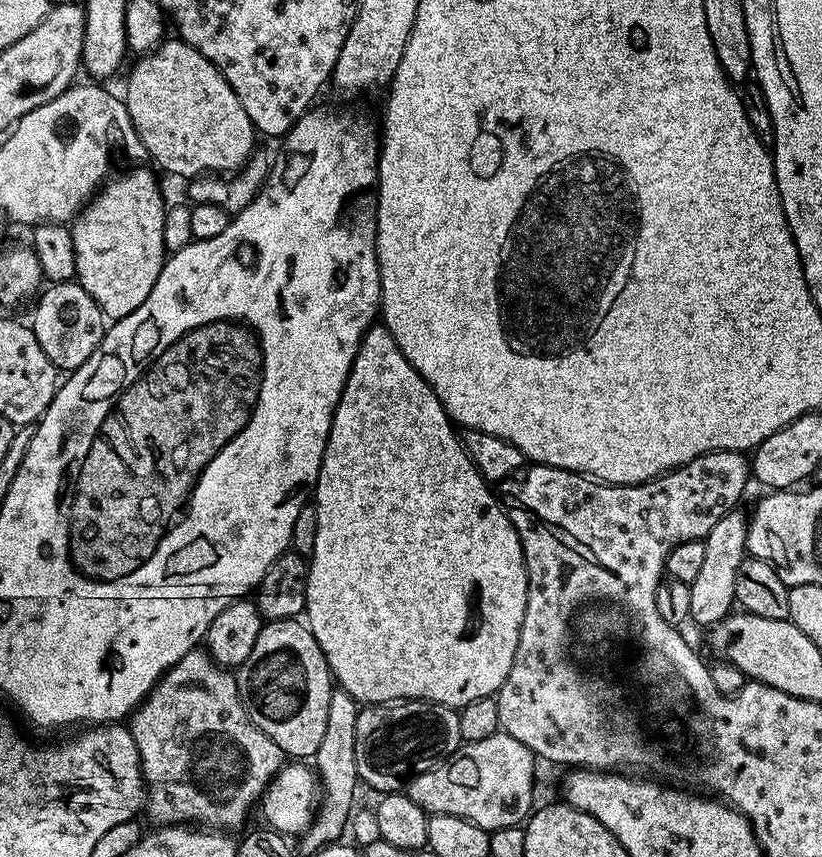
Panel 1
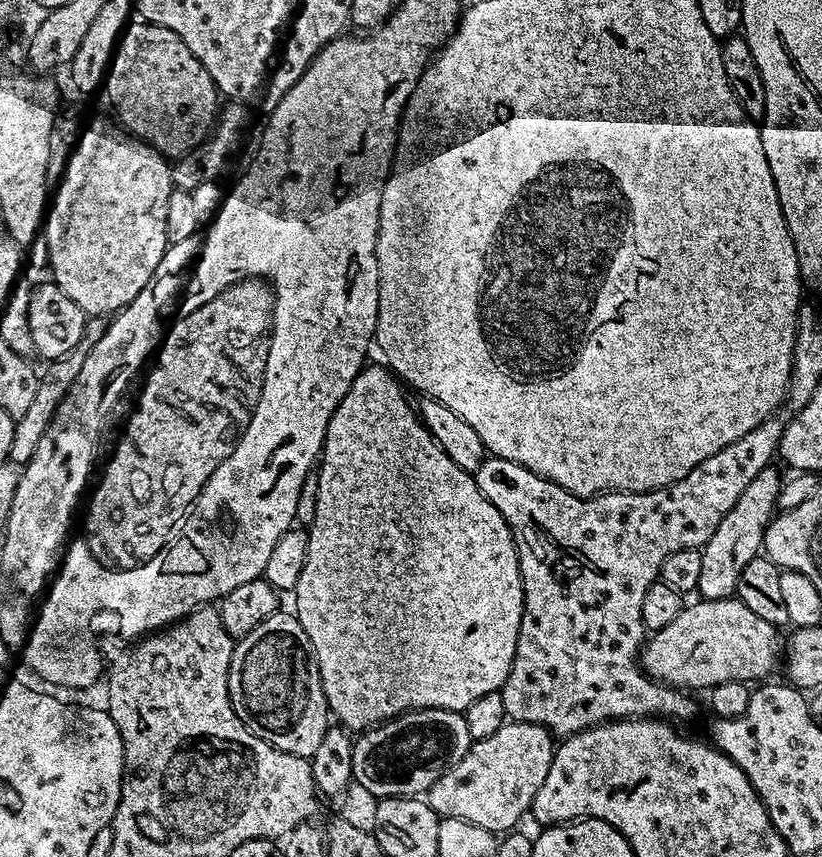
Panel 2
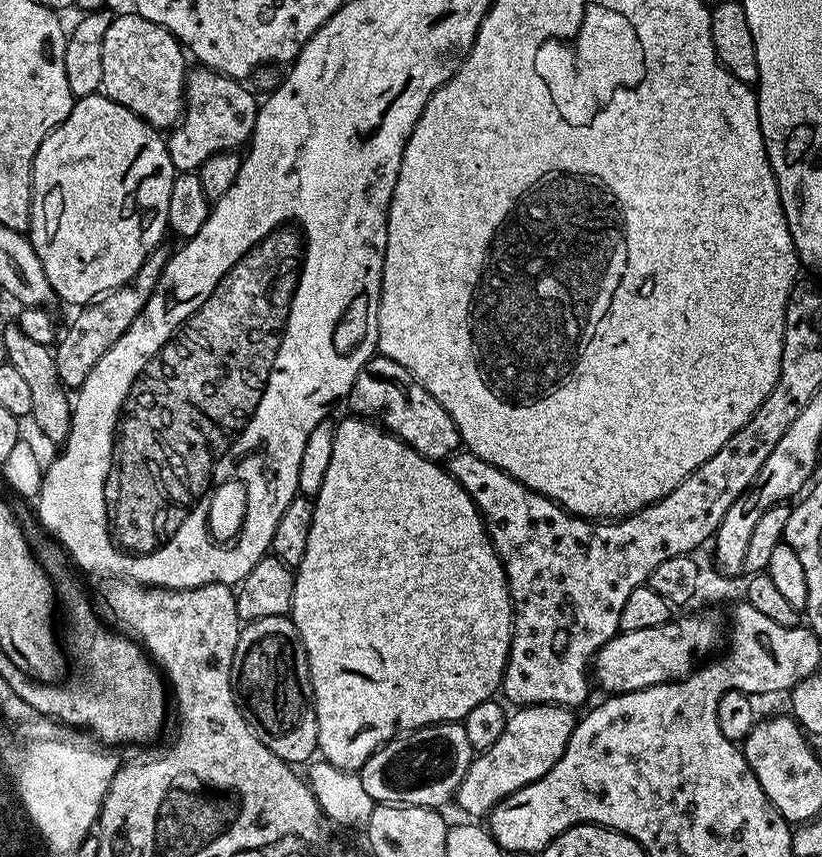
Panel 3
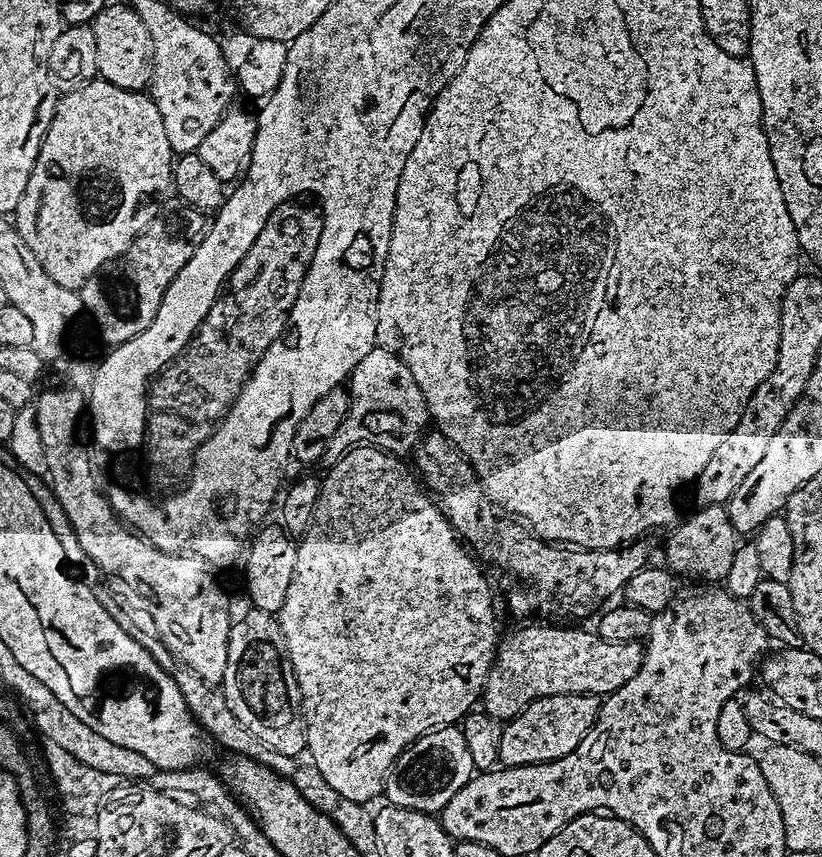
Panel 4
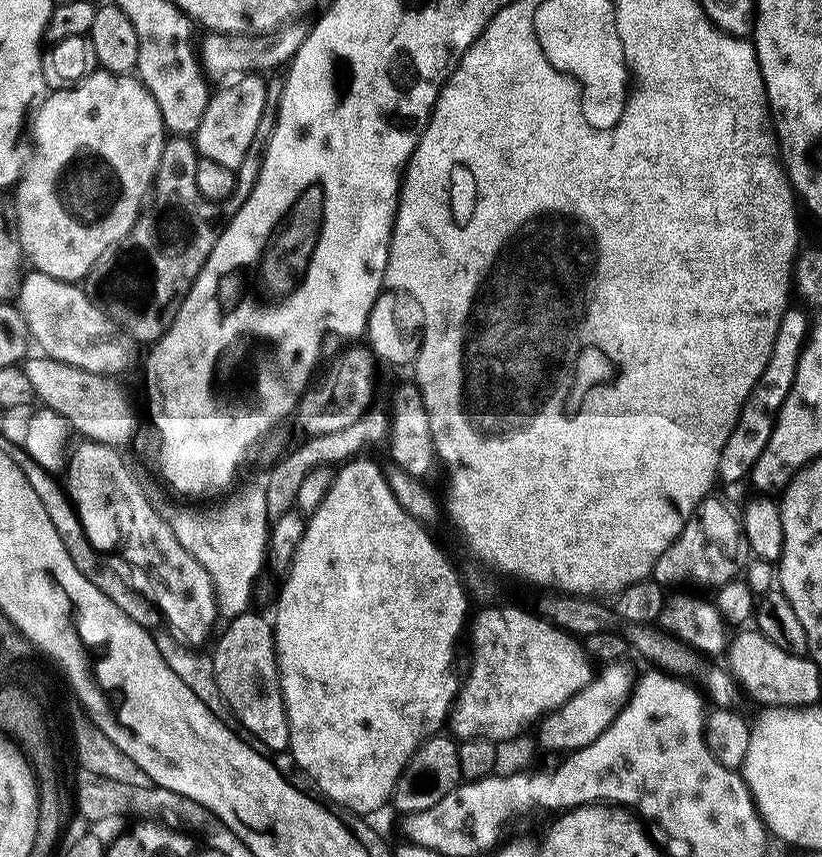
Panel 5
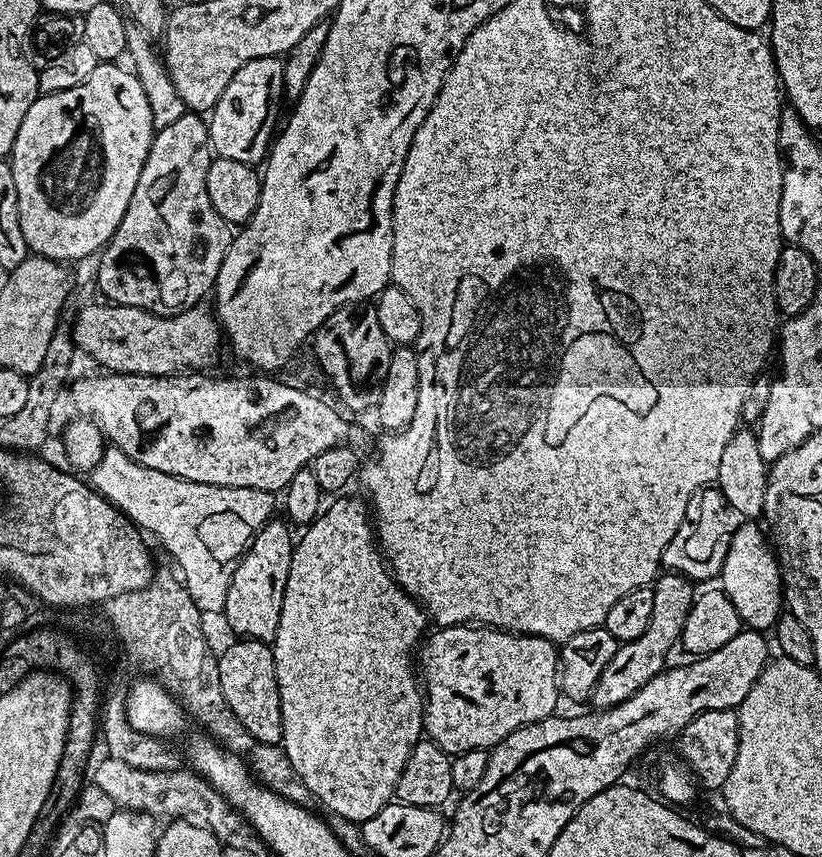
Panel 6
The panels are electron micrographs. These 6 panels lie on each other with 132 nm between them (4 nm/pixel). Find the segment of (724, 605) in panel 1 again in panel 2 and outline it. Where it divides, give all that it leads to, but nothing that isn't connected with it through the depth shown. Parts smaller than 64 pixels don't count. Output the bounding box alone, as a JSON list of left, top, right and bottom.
[696,466,782,600]

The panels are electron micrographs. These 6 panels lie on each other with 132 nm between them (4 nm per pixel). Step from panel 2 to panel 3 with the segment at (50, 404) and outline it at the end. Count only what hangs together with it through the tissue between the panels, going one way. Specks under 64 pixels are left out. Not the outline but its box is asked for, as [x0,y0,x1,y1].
[54,246,170,390]

